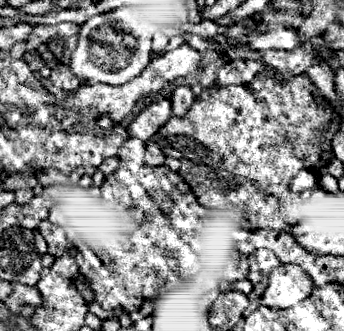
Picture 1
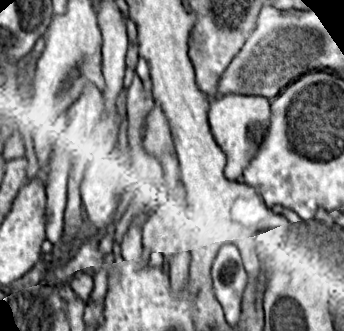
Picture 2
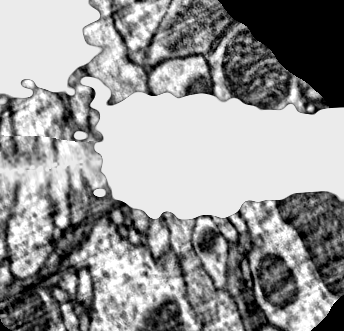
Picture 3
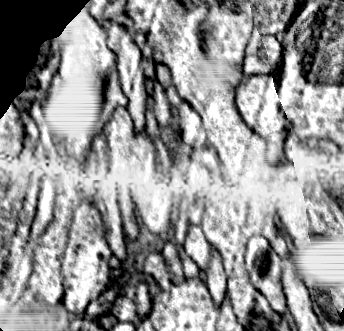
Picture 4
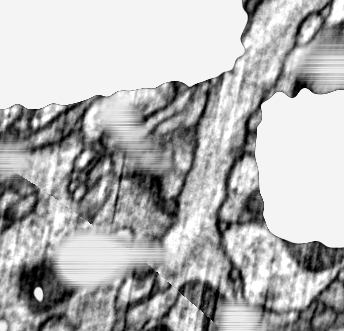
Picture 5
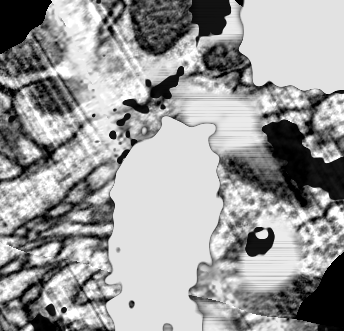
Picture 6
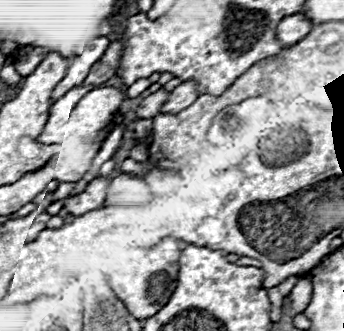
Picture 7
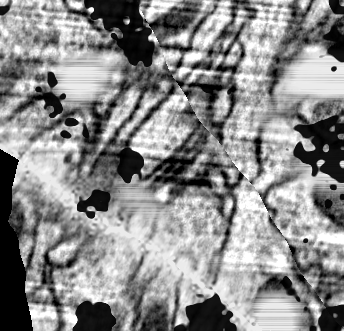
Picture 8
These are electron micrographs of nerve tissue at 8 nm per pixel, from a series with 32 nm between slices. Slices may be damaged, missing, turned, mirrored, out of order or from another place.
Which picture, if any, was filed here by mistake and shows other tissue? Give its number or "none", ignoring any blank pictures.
1

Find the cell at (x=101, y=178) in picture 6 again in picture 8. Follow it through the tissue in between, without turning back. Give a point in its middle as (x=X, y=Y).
(x=221, y=105)

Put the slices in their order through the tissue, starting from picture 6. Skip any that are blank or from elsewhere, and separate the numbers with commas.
6, 5, 7, 3, 2, 4, 8

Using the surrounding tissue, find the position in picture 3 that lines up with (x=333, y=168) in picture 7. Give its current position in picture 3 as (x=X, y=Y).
(x=325, y=295)

